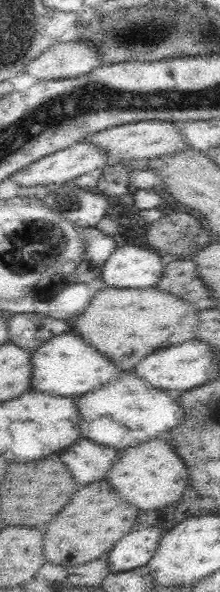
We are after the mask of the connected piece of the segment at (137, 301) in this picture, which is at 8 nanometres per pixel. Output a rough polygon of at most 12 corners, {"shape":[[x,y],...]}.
{"shape":[[102,289],[69,321],[122,371],[192,339],[194,305]]}

